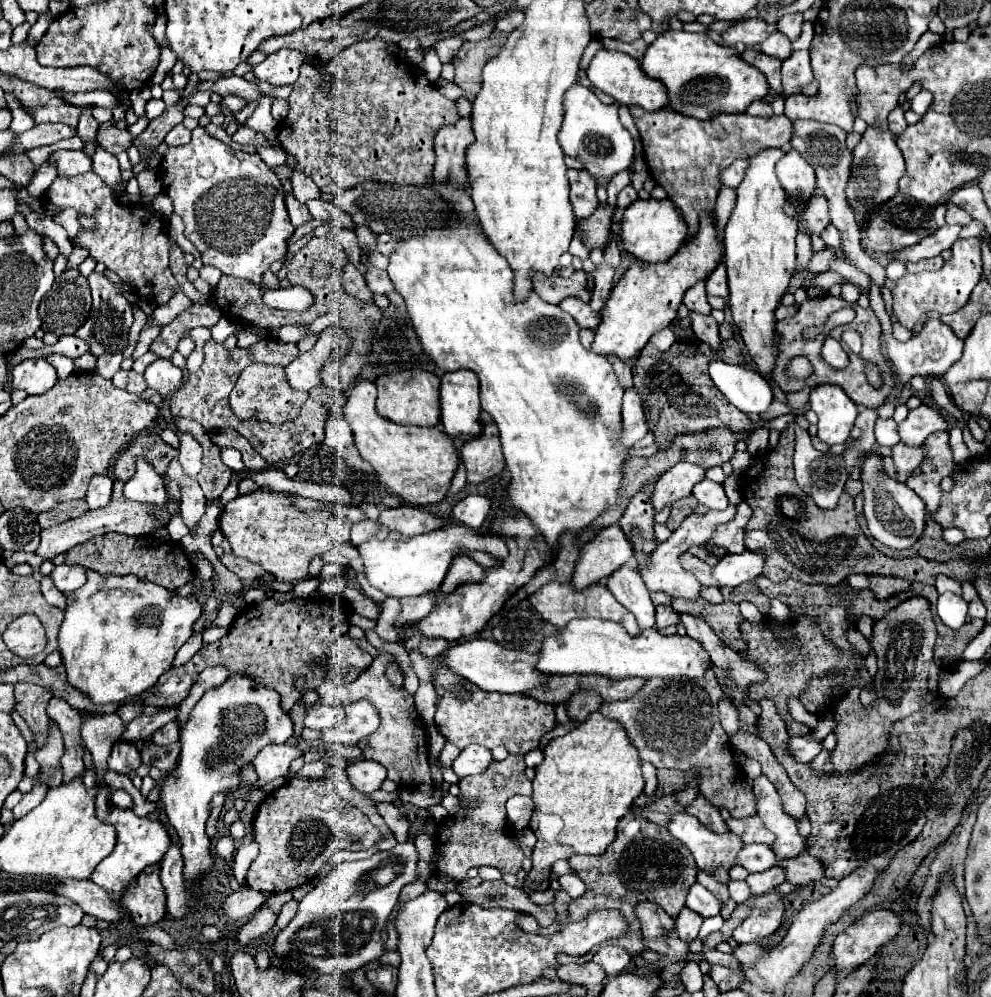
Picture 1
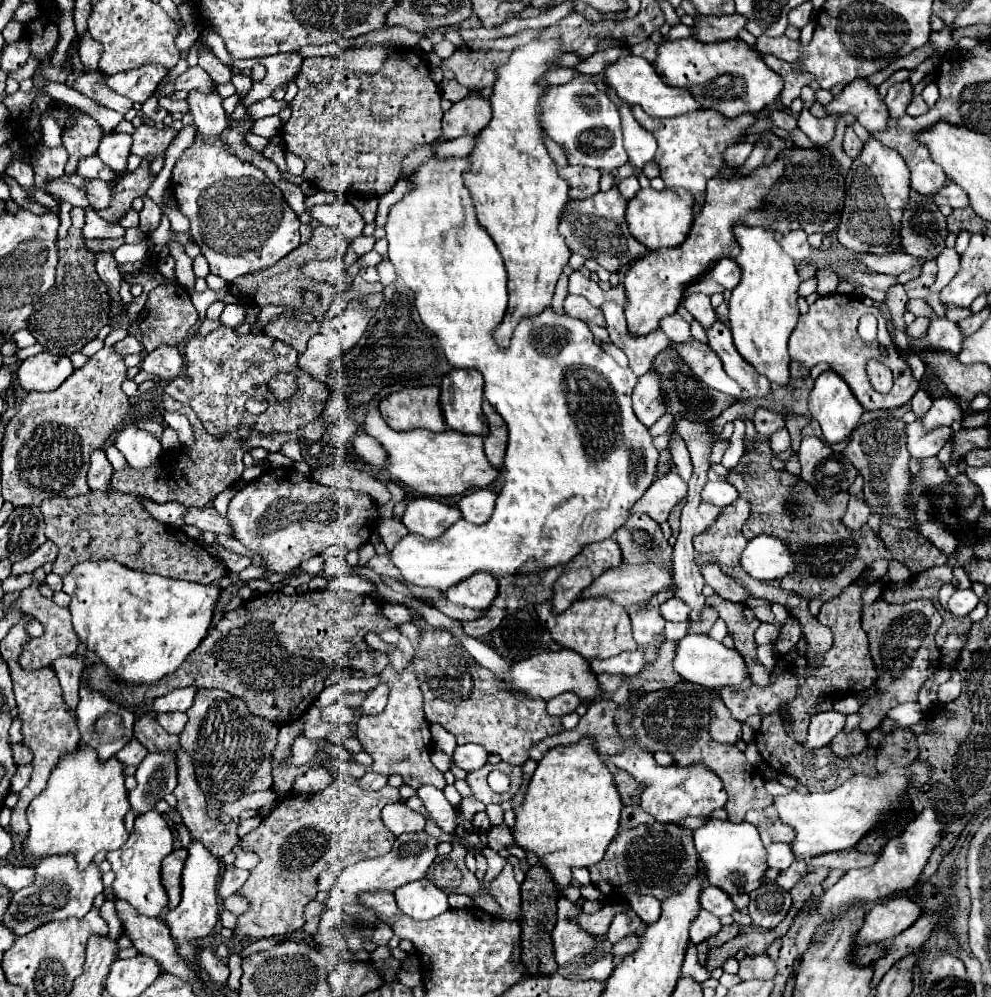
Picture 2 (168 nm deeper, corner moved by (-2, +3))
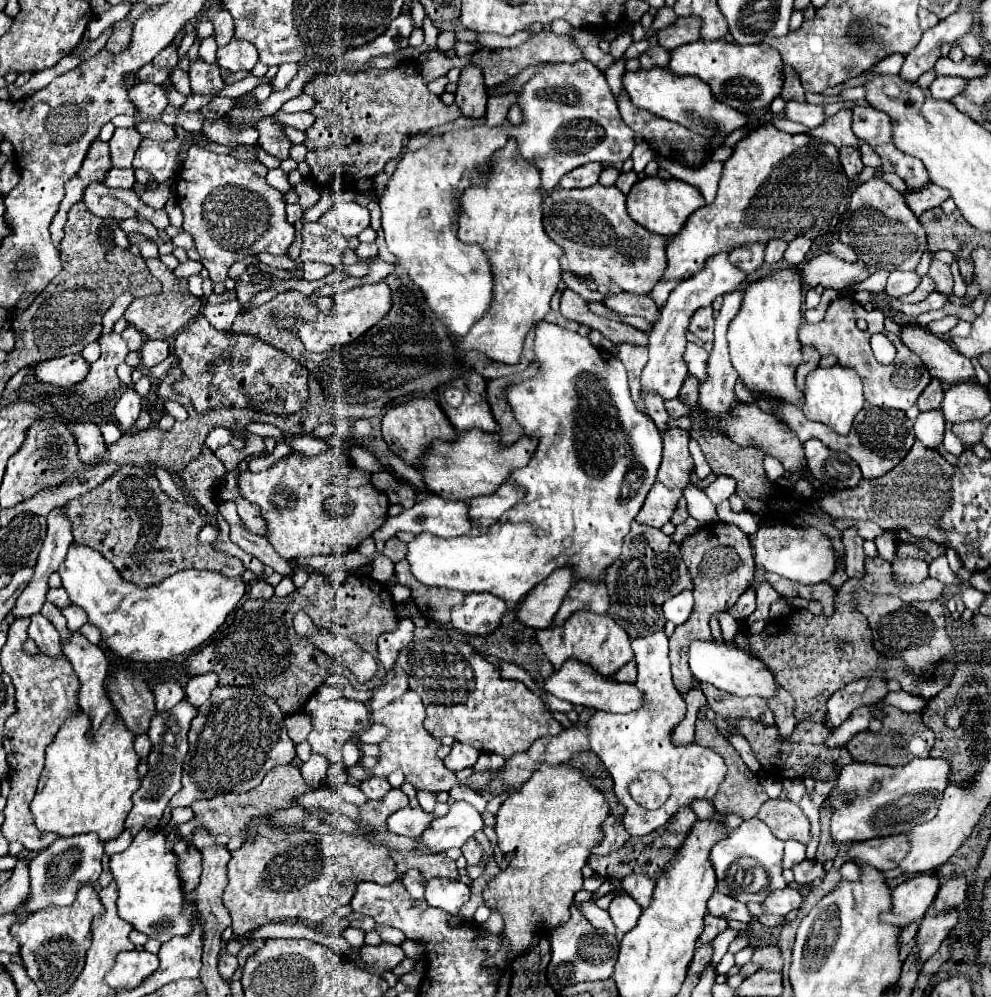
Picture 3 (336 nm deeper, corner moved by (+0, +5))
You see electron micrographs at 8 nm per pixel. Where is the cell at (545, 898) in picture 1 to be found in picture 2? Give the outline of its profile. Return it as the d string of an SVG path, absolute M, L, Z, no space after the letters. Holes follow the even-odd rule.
M564 897L557 901L557 922L552 939L554 939L554 953L556 953L556 963L558 963L558 975L572 979L572 981L582 981L582 979L600 979L606 981L612 971L614 971L614 953L612 953L612 943L602 935L600 941L596 941L588 931L584 931L576 919L582 913L582 909Z

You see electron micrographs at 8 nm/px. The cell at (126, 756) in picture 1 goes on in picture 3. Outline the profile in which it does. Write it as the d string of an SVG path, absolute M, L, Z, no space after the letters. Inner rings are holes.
M136 735L136 739L134 739L134 751L136 751L136 755L142 761L146 761L146 757L150 753L150 739L148 739L148 735Z

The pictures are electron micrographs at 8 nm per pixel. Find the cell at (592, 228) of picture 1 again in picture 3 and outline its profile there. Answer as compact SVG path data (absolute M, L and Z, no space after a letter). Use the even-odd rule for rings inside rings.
M592 185L586 189L556 189L550 191L544 199L544 229L550 235L554 243L558 243L564 249L564 255L560 259L564 271L572 271L580 277L592 275L596 283L602 285L618 285L622 291L648 295L654 287L654 283L660 279L666 267L664 257L664 245L668 239L660 235L652 235L644 227L632 223L628 211L626 211L626 195L616 187L604 187L604 185Z

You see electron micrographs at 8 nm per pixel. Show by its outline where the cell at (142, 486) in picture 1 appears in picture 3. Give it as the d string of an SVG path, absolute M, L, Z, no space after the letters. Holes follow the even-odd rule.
M126 389L114 407L114 415L118 419L118 427L122 433L136 431L134 423L136 423L140 411L142 411L142 397L134 389Z

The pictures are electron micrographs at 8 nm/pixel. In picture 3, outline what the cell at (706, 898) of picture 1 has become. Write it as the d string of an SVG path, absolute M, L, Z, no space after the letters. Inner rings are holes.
M714 891L714 895L708 901L708 911L716 917L724 917L724 919L736 919L742 923L750 923L752 915L748 911L748 907L744 903L740 903L734 897L728 895L720 895L718 891Z

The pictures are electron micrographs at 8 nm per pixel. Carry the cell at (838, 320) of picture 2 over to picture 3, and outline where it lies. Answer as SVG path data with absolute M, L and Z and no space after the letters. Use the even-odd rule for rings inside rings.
M838 297L836 301L832 301L824 313L824 319L818 323L802 323L798 329L798 339L802 343L802 347L814 347L822 357L826 355L834 355L838 359L838 365L842 367L850 367L856 369L856 373L860 375L862 383L864 383L864 397L870 405L876 407L888 407L888 409L900 409L906 411L908 407L912 407L918 399L918 395L924 391L924 387L930 383L930 373L926 371L924 363L920 361L920 357L916 357L916 353L912 353L908 347L904 347L904 343L900 341L898 335L888 333L884 329L884 315L880 309L872 309L866 311L860 303L856 303L852 297ZM864 317L868 321L868 329L860 331L856 327L856 319ZM872 333L886 333L888 339L896 345L896 349L900 351L900 355L896 353L896 361L890 365L882 365L874 359L872 349L870 349L870 337Z

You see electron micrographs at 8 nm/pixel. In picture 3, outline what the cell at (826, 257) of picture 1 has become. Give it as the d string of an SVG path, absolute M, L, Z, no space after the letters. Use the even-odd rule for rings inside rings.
M892 271L888 275L888 283L886 283L886 293L900 297L906 295L910 291L916 289L916 285L920 283L920 277L916 273L904 273L904 271Z

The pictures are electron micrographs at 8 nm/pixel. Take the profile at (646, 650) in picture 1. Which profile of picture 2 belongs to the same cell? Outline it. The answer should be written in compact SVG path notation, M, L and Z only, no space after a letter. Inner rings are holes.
M686 635L678 641L674 669L692 683L698 683L702 687L720 689L720 687L738 687L744 679L750 677L744 657L736 649L724 647L720 641L714 641L708 635Z

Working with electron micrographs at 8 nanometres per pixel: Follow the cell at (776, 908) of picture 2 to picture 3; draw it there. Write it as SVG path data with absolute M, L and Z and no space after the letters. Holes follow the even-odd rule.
M790 887L770 891L766 901L762 903L762 907L768 915L780 915L780 917L786 917L792 909L798 909L800 905L802 905L800 893L796 889L790 889Z

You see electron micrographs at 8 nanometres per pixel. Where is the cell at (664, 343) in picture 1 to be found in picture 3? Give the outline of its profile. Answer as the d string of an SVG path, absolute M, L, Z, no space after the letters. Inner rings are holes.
M620 343L618 345L618 357L628 369L628 379L630 379L630 391L632 399L638 397L640 393L640 371L644 369L648 361L648 349L646 347L636 347L630 343Z

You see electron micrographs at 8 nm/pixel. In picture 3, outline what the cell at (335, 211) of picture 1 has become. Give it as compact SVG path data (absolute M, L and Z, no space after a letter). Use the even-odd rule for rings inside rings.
M334 203L324 211L320 223L338 231L346 239L358 237L370 225L370 211L358 203Z

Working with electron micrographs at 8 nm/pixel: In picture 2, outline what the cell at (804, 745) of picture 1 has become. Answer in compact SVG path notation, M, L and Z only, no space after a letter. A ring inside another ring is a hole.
M834 709L816 713L810 721L808 739L806 739L804 747L806 749L818 749L822 745L828 745L832 741L832 737L844 729L844 723L846 723L846 715L838 713Z

